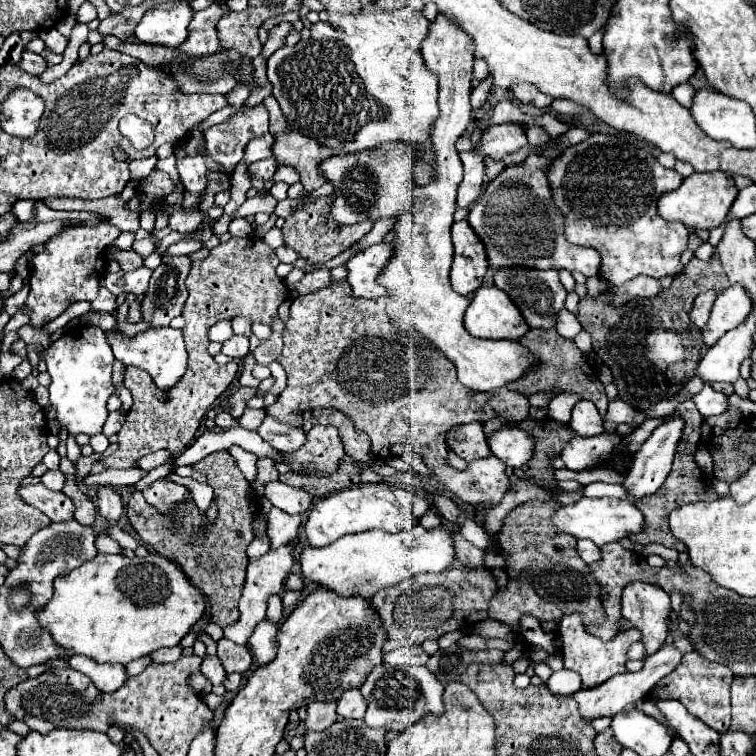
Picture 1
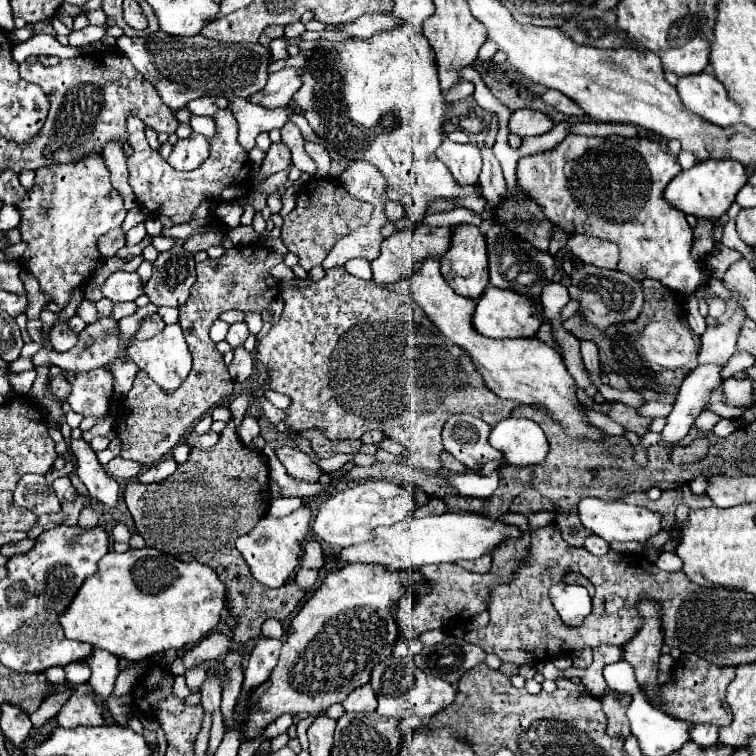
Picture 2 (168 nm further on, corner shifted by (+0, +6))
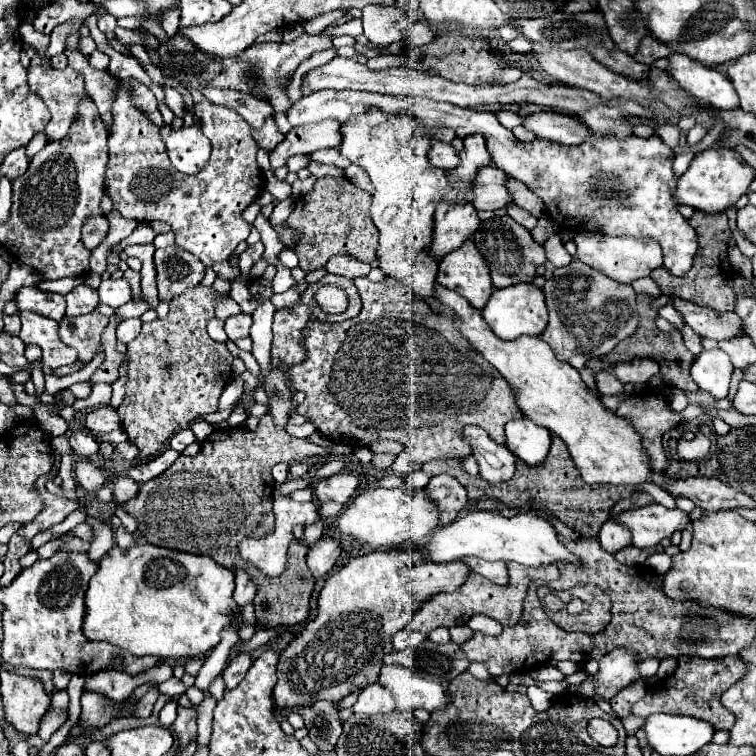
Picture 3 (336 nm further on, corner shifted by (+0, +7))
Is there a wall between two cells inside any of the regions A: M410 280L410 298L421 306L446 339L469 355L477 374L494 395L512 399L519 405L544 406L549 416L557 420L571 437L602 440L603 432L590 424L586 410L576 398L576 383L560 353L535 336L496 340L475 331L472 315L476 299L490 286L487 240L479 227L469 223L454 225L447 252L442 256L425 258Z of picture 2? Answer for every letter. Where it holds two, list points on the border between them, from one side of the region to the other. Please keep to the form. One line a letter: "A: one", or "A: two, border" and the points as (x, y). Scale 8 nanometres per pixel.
A: two, border (442, 256), (439, 270), (444, 280), (456, 292), (475, 300)

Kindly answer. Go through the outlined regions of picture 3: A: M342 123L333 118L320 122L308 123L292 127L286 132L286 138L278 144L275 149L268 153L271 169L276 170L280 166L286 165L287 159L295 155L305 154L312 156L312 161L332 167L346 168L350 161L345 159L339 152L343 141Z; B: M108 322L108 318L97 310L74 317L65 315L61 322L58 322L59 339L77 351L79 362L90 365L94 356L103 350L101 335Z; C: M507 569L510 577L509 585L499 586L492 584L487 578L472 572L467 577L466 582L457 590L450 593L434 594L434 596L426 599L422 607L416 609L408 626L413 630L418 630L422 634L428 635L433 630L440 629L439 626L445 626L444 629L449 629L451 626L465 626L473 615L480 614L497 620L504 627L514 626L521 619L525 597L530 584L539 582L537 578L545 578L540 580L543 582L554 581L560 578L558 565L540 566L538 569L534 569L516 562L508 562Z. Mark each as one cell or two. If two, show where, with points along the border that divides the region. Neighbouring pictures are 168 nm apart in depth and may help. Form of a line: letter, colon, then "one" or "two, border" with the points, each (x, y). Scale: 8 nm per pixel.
A: two, border (338, 149), (319, 148), (310, 155)
B: one
C: one

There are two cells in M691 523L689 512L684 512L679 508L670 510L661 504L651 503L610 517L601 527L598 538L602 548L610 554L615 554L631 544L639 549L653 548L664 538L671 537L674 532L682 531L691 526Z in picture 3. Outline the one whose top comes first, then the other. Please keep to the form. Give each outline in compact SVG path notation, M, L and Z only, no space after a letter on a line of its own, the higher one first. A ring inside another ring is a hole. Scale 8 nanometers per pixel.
M651 503L636 509L624 511L614 516L615 521L623 524L632 532L632 545L639 549L653 548L664 538L691 526L689 512L679 508L665 508Z
M610 517L603 524L598 535L602 548L610 554L615 554L632 544L632 532L623 524Z

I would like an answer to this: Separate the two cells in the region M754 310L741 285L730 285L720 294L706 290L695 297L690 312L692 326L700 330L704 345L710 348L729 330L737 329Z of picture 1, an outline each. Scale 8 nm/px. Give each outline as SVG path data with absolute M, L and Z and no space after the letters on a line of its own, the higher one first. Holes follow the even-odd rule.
M730 285L717 295L709 320L700 330L704 345L710 348L729 330L737 329L754 310L750 297L741 285Z
M706 290L695 297L694 304L690 312L692 326L697 330L704 329L709 320L710 312L717 297L715 290Z

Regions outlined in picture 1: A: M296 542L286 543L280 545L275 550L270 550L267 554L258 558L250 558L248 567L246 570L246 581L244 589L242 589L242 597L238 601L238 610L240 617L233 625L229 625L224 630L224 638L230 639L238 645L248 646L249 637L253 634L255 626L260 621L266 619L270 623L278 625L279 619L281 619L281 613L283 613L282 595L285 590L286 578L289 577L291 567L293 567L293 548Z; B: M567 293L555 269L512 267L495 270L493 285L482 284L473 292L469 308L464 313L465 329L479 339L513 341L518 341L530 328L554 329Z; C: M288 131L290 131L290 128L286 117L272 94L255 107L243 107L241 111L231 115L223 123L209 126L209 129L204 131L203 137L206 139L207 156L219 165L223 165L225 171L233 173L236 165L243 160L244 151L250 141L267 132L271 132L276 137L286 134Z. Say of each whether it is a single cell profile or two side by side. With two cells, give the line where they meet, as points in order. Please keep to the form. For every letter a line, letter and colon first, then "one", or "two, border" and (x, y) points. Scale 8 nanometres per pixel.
A: two, border (281, 595), (277, 593), (267, 601), (265, 618)
B: two, border (493, 285), (499, 288), (516, 306), (529, 328)
C: two, border (263, 102), (268, 111), (268, 131)

